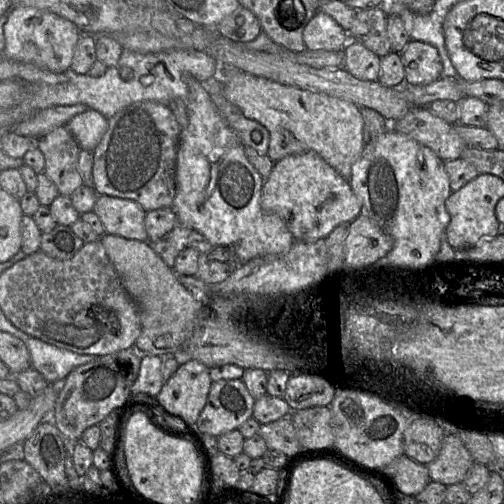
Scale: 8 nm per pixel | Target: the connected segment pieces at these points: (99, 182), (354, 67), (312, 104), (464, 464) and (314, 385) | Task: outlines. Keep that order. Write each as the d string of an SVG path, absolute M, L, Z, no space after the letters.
M139 101L107 120L107 130L92 151L95 192L133 200L146 212L172 207L180 128L170 108L156 101Z
M349 40L343 49L343 66L360 80L378 81L381 58L358 41Z
M224 69L224 72L226 77L222 79L222 86L225 98L245 117L257 121L269 131L267 155L273 162L289 155L314 152L341 176L347 180L350 179L352 166L361 157L366 145L363 135L364 122L359 106L344 99L254 76L239 69Z
M448 435L438 456L427 465L431 481L445 486L462 483L474 461L463 442L456 435Z
M292 373L283 399L292 412L311 407L329 407L338 386L331 380L308 373Z

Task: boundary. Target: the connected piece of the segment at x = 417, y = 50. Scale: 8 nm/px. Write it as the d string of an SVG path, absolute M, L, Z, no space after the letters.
M410 40L401 52L401 58L407 85L427 85L442 77L442 60L431 44Z

